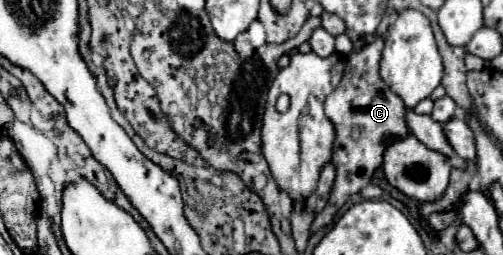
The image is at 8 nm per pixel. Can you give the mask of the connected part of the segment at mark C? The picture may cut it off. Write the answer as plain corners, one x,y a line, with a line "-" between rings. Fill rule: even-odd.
376,37
372,43
364,45
360,51
352,51
346,57
344,77
338,87
326,97
324,113
332,121
336,129
332,163
336,167
336,181
326,201
326,207
316,213
312,223
312,231
318,231
332,223
338,209
346,203
346,199
358,191
362,191
370,181
374,171
382,165
382,155
386,143
392,137
408,137
410,129
406,125
406,105
404,101
392,93
392,89
382,81
378,65
384,49
384,39

